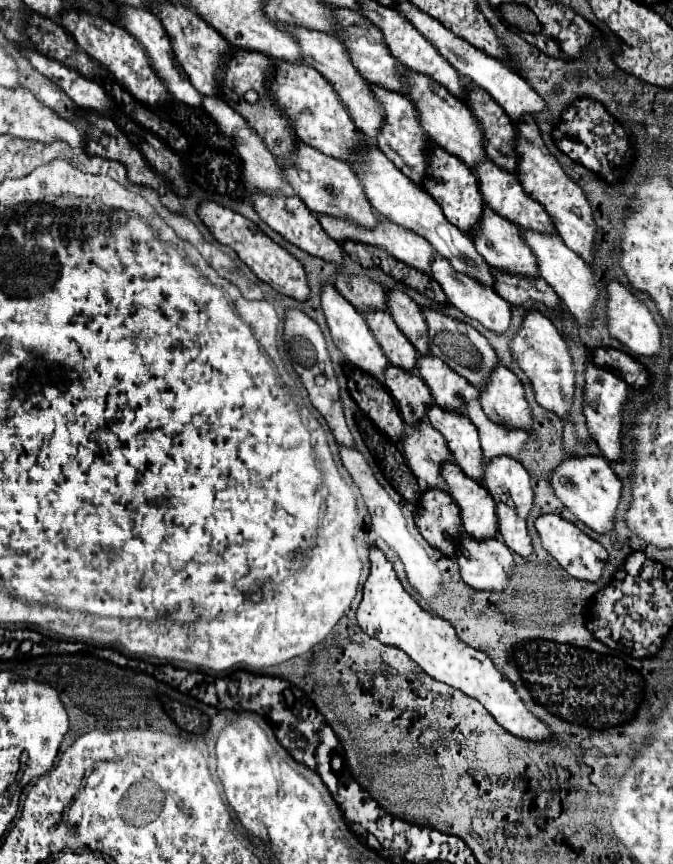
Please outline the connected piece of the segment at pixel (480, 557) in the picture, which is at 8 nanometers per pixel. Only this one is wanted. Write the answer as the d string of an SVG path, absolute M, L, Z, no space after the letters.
M461 536L457 544L457 564L461 578L475 590L495 590L507 586L515 570L513 552L497 538L475 540Z

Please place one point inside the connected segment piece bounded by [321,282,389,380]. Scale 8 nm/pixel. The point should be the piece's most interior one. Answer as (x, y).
(348, 328)

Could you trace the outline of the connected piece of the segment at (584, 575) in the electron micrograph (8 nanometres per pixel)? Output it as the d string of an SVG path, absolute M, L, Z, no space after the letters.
M541 514L537 520L535 520L535 530L541 538L541 544L543 548L573 576L573 578L579 578L579 580L587 580L587 582L597 582L601 578L601 572L603 572L603 564L607 560L607 552L605 548L591 540L587 534L583 534L573 522L567 522L563 520L561 516L557 514Z

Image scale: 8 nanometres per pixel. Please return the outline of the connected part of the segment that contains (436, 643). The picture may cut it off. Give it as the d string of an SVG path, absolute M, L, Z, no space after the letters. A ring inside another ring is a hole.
M369 546L369 562L371 572L363 586L363 600L355 614L357 624L365 634L375 636L385 646L397 646L399 650L409 654L409 658L413 658L413 662L417 662L417 666L431 678L445 682L479 700L507 732L527 740L549 740L551 734L547 726L527 710L515 688L505 678L501 678L493 662L483 652L461 642L449 622L425 612L409 596L409 592L405 592L391 562L379 548Z

